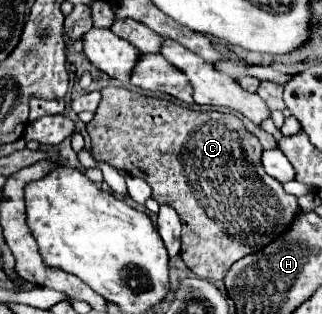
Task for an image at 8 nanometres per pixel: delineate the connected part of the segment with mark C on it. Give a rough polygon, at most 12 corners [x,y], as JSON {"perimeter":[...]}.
{"perimeter":[[101,89],[87,133],[183,223],[223,281],[291,227],[233,113]]}

